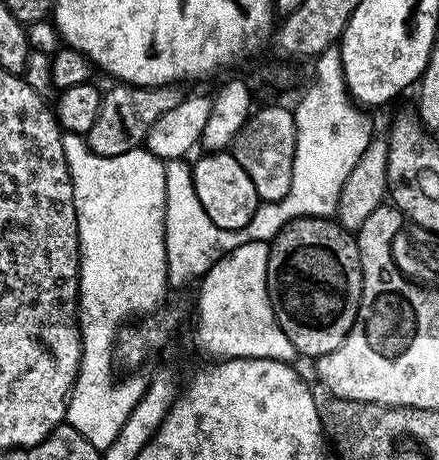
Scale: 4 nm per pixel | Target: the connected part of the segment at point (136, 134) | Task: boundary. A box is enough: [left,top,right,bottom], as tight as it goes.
[86,83,186,157]

